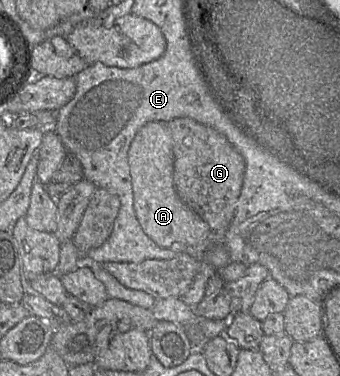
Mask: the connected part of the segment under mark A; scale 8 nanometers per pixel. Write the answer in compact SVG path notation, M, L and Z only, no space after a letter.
M151 121L142 126L131 142L128 161L134 210L146 235L158 246L192 246L208 238L208 224L178 196L174 187L173 139L168 122Z

